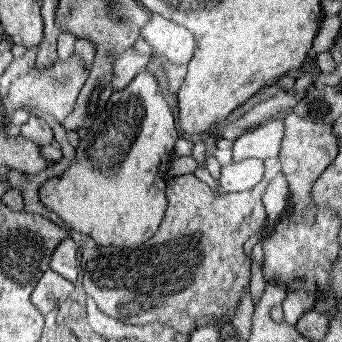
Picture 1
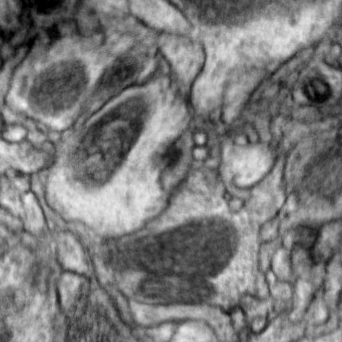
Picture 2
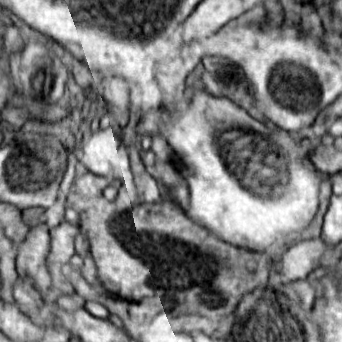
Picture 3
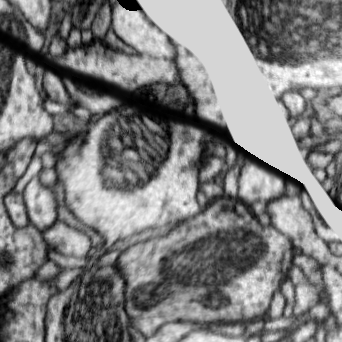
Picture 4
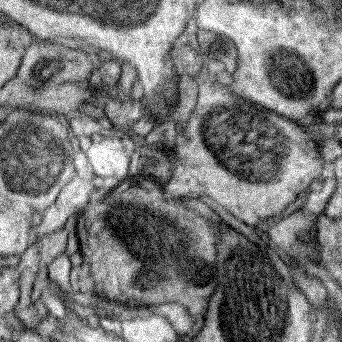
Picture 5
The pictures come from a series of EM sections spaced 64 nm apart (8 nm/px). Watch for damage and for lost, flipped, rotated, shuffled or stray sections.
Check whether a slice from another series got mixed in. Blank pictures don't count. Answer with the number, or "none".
none

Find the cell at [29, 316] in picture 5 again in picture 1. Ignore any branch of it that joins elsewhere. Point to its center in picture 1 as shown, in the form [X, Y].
[313, 326]

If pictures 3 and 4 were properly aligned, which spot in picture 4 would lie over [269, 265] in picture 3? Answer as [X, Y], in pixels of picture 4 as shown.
[105, 256]

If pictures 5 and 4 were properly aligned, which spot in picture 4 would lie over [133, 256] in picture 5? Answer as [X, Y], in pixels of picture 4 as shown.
[229, 281]

